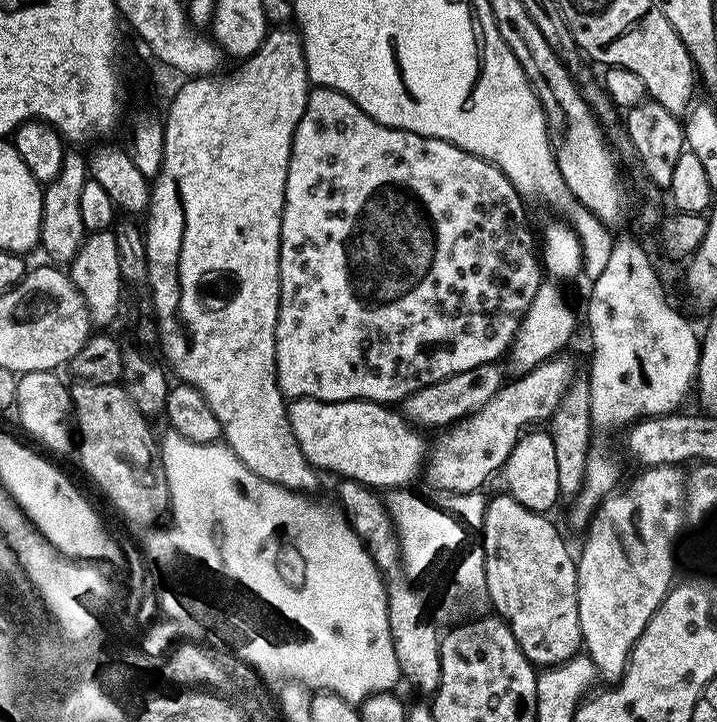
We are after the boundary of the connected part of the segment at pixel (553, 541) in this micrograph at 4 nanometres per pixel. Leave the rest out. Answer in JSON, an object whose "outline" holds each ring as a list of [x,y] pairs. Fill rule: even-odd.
{"outline":[[[501,494],[487,501],[482,531],[484,573],[490,608],[508,624],[521,652],[529,662],[541,669],[564,664],[582,648],[582,630],[578,626],[578,578],[574,552],[568,549],[560,532],[543,512],[526,510],[512,496]]]}

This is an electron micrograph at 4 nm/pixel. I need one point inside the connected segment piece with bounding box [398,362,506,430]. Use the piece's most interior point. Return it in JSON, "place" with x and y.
{"place":[445,402]}

